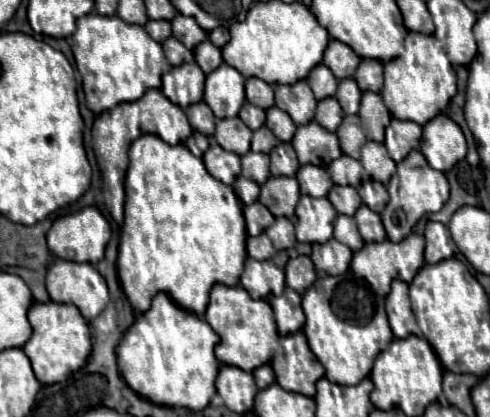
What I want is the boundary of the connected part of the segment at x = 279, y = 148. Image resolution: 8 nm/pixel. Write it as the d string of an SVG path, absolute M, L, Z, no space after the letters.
M278 143L270 151L270 173L272 175L288 175L294 177L298 171L300 163L296 157L296 151L292 149L290 143Z

